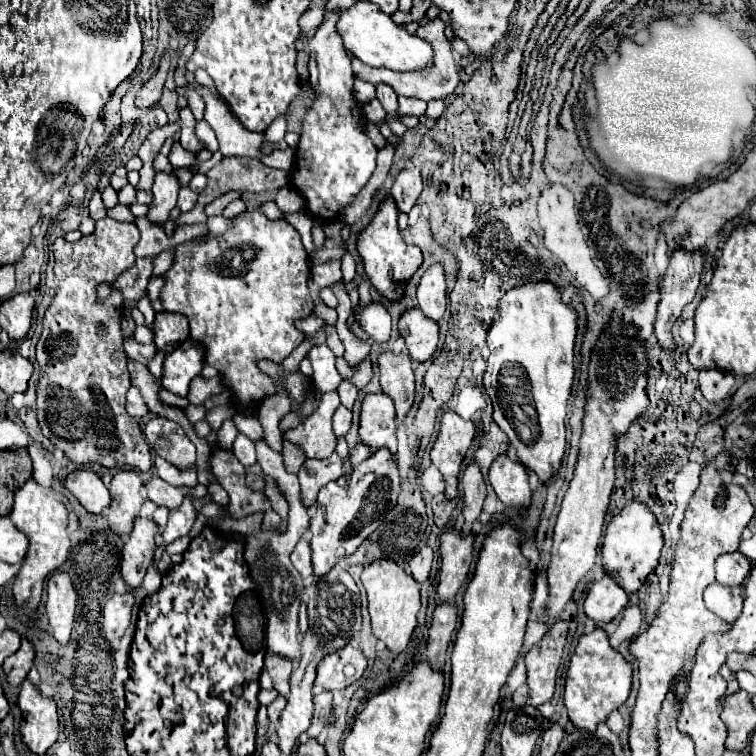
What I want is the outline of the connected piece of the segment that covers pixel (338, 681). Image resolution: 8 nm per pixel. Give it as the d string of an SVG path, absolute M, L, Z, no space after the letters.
M346 643L344 647L336 649L332 655L326 655L320 661L316 671L316 685L322 689L338 691L362 677L366 669L366 657L360 649Z

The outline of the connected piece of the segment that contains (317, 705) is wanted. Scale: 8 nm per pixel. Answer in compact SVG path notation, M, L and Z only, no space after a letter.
M322 691L322 693L314 695L314 719L312 719L312 725L308 729L308 737L318 737L320 735L320 731L328 723L330 713L332 713L332 693Z

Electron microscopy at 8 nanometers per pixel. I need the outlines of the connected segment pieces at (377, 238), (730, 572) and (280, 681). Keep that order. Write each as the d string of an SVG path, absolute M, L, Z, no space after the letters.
M392 197L384 199L378 213L374 215L372 223L366 227L364 233L360 233L358 237L358 253L364 261L364 271L366 277L370 279L372 287L386 299L390 301L400 301L402 299L402 291L408 283L408 279L416 273L416 269L422 263L422 251L414 245L406 245L400 231L398 231L398 209Z
M740 551L720 555L720 559L716 559L716 581L726 587L742 585L750 569L750 561Z
M266 651L266 659L264 659L264 669L268 671L268 675L272 677L272 685L278 693L286 695L290 691L290 673L292 673L292 663L284 657L278 657L270 651Z

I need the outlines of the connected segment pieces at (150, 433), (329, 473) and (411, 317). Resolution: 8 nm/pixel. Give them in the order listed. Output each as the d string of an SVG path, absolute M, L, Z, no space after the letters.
M154 417L144 427L144 437L148 447L168 463L174 463L182 469L196 463L196 447L178 423L164 417Z
M334 453L328 461L320 461L320 459L308 459L304 461L304 465L298 471L300 477L300 497L304 507L312 507L316 503L316 495L320 491L322 485L326 485L328 481L334 481L336 477L344 475L342 471L342 459L338 457L338 453Z
M418 307L408 309L400 317L398 331L406 341L408 355L414 361L426 361L434 355L438 345L438 325L432 319L424 317Z

